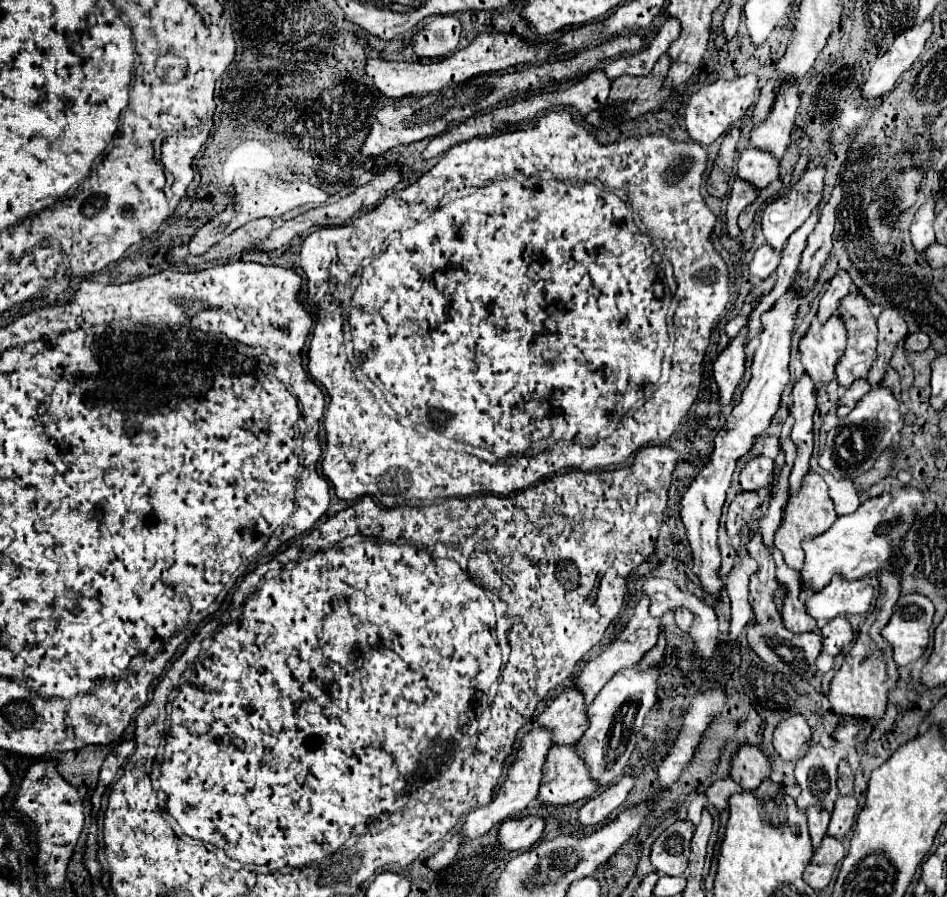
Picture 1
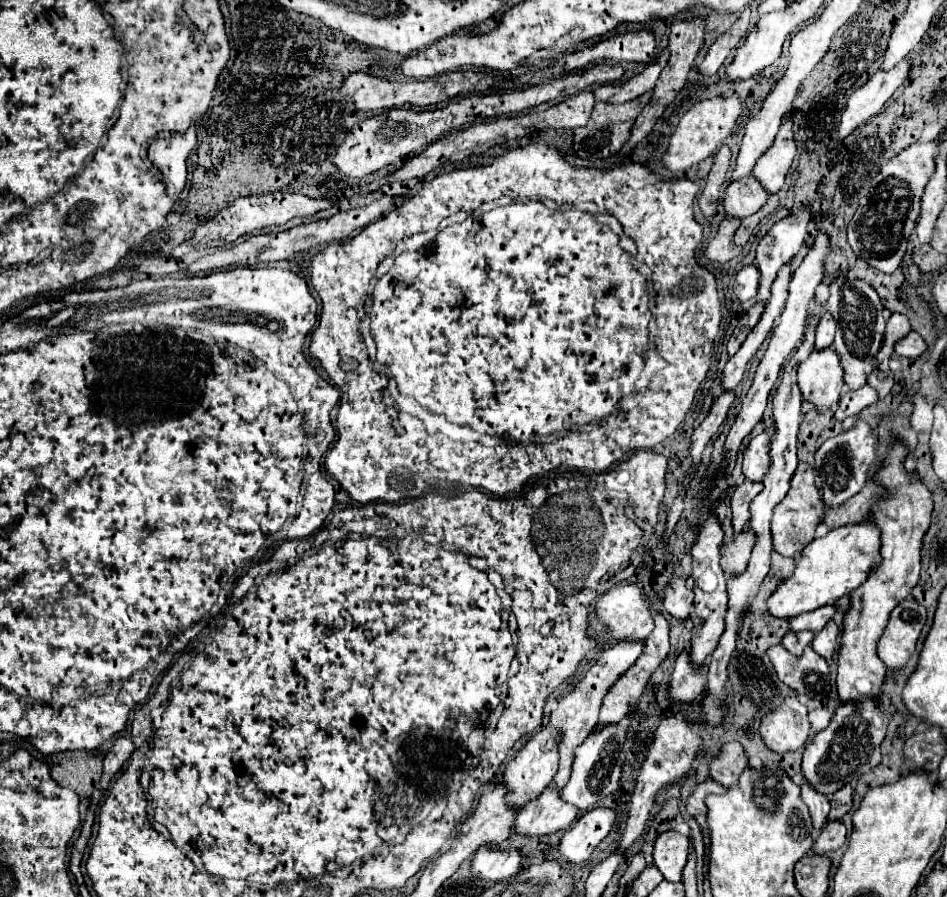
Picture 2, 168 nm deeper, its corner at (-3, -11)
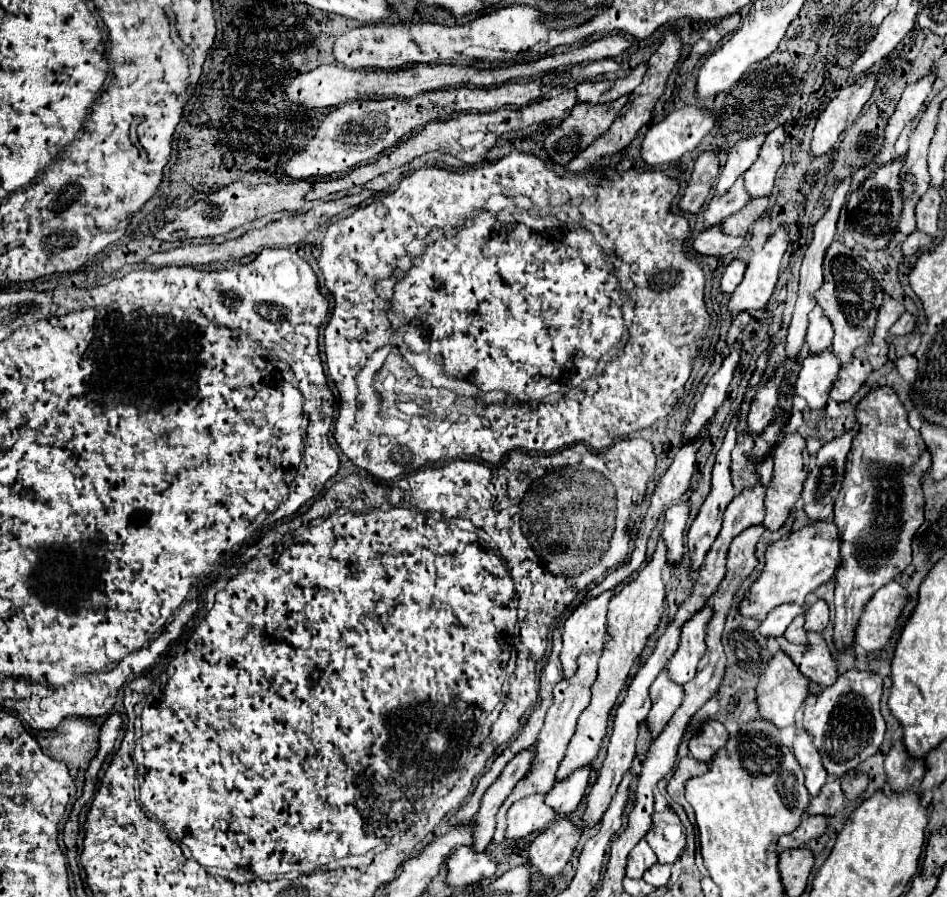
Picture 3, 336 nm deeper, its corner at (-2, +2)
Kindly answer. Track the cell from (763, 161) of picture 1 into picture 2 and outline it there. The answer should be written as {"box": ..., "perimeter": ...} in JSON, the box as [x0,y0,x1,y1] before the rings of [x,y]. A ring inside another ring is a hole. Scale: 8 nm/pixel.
{"box":[724,175,770,219],"perimeter":[[[746,175],[728,185],[726,197],[724,197],[724,207],[730,217],[744,219],[744,217],[756,213],[766,203],[768,197],[770,197],[770,193],[764,191],[764,187],[754,179],[754,175]]]}

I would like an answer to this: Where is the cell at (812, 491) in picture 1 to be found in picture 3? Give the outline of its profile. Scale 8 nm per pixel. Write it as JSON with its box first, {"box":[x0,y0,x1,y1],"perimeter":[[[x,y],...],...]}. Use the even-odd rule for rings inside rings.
{"box":[765,432,809,530],"perimeter":[[[791,432],[785,434],[783,440],[777,444],[777,450],[773,450],[773,480],[767,486],[767,496],[765,496],[765,506],[767,506],[767,514],[765,514],[765,528],[767,530],[779,530],[783,526],[783,522],[789,518],[789,512],[793,508],[793,504],[799,500],[801,490],[803,490],[803,482],[809,474],[809,452],[805,448],[805,440],[799,432]]]}

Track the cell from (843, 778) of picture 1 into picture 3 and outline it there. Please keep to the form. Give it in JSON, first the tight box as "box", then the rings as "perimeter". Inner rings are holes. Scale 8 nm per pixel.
{"box":[807,778,843,816],"perimeter":[[[831,778],[823,788],[821,794],[811,798],[807,806],[807,814],[825,814],[825,816],[835,816],[839,810],[843,810],[843,790],[839,778]]]}

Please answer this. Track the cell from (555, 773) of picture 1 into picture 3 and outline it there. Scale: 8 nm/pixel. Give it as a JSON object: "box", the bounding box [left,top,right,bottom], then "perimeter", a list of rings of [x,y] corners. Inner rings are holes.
{"box":[505,794,557,840],"perimeter":[[[543,794],[529,796],[521,802],[515,802],[507,810],[505,838],[507,840],[525,838],[529,834],[545,830],[555,820],[557,820],[557,814],[553,814],[553,810],[549,810],[549,806],[545,806],[545,796]]]}

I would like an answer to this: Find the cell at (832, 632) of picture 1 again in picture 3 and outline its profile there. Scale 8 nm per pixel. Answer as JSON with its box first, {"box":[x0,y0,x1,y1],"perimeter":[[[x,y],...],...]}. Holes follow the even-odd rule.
{"box":[805,600,829,632],"perimeter":[[[815,600],[807,604],[805,610],[805,630],[807,632],[823,632],[829,624],[829,606],[825,600]]]}

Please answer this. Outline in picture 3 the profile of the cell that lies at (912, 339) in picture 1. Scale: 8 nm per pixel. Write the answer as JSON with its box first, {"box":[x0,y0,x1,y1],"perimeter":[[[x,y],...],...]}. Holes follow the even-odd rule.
{"box":[889,312,915,336],"perimeter":[[[903,312],[899,320],[893,324],[893,328],[889,328],[889,334],[901,336],[901,334],[909,334],[913,328],[915,328],[915,318],[909,312]]]}

